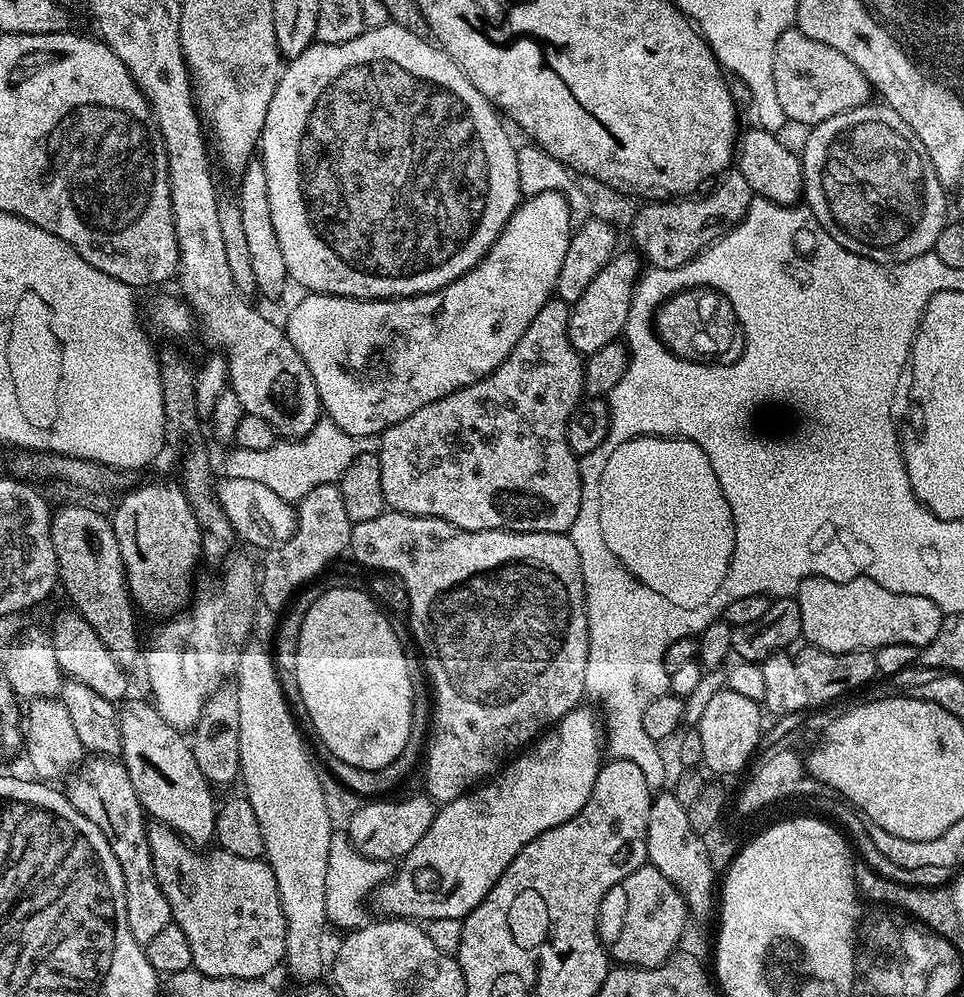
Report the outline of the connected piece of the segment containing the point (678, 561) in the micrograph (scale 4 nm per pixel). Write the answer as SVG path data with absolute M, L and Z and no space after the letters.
M636 436L611 452L599 486L600 529L616 559L641 584L676 606L693 610L709 601L729 572L736 531L729 503L706 452L683 437Z

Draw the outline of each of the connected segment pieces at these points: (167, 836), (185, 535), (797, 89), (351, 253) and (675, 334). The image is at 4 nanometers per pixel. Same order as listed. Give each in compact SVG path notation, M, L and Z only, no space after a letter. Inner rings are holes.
M159 822L149 823L148 841L150 854L154 858L154 874L158 878L158 886L162 886L166 902L170 902L172 923L178 925L182 934L186 934L186 942L190 942L192 967L197 972L214 978L262 980L271 977L271 972L279 964L281 967L285 963L288 923L282 914L278 882L267 859L247 860L223 850L208 852L203 856L200 853L203 851L190 846L175 830Z
M179 483L140 484L120 500L110 521L117 536L128 591L141 613L171 618L187 609L194 596L192 571L201 559L200 527Z
M793 26L778 38L774 55L774 86L778 89L778 102L794 125L821 124L834 114L842 114L851 108L869 103L874 88L866 74L846 54L826 46L814 38L806 38Z
M393 22L380 28L368 28L358 38L341 44L313 42L298 54L298 58L287 61L274 98L270 98L270 110L266 110L258 156L266 170L270 218L274 221L274 234L278 234L278 246L282 246L289 281L293 285L301 284L312 294L349 296L355 300L394 300L398 296L436 292L466 274L492 249L522 199L516 157L518 148L516 144L512 145L503 123L501 113L474 87L470 78L466 78L443 47Z
M706 282L690 284L690 286L684 286L684 288L672 290L662 300L656 302L656 306L652 308L650 316L660 318L660 326L650 328L650 330L662 330L662 336L672 346L672 352L686 354L686 357L708 356L708 354L714 354L714 352L718 352L718 350L722 350L726 346L728 334L730 334L728 326L726 326L726 320L730 320L730 312L736 312L736 310L722 296L720 284L716 284L716 286L714 284L706 284ZM706 304L718 304L712 310L712 316L706 314L706 312L710 312L710 310L706 310Z

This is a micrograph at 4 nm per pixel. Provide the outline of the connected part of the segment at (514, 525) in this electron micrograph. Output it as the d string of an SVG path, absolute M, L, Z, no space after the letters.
M553 298L546 302L546 306L542 306L542 310L538 310L534 322L530 322L530 326L526 326L526 334L522 334L522 338L518 338L518 346L514 346L514 350L510 350L510 354L492 371L488 376L483 376L478 382L474 382L465 388L459 388L457 392L452 392L448 396L444 396L438 402L430 402L430 406L422 406L422 410L414 410L414 414L410 414L410 418L402 418L402 422L398 422L394 426L390 426L386 431L379 433L378 436L378 455L380 465L382 466L382 494L384 495L384 503L393 512L405 512L411 516L433 516L434 518L442 518L445 525L451 526L453 529L462 532L481 532L482 530L502 530L503 532L558 532L567 533L571 529L574 518L578 518L578 510L580 503L584 497L584 486L580 478L580 460L575 452L572 451L570 442L568 441L568 423L570 418L575 416L577 408L582 403L584 396L584 360L579 352L574 350L574 346L568 337L568 313L570 306L565 300Z

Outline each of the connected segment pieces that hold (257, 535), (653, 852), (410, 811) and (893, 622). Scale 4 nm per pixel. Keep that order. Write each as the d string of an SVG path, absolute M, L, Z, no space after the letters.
M224 476L215 481L214 491L230 526L241 541L257 544L264 550L269 546L286 542L294 534L297 509L289 501L274 494L270 486L262 486L262 482L254 482L251 478Z
M660 790L652 797L650 818L646 826L648 839L647 863L656 868L675 888L679 890L684 899L684 905L693 917L704 916L714 908L714 888L712 883L717 883L717 873L713 872L707 858L706 846L703 845L701 833L690 826L688 809L678 802L675 791Z
M419 795L412 796L409 800L380 798L375 802L361 803L364 805L349 818L348 829L346 829L346 835L352 841L353 848L372 860L389 862L403 858L407 852L414 850L414 846L418 846L418 841L422 839L422 834L426 834L426 830L430 830L438 811L431 796Z
M811 576L800 583L794 599L802 614L803 639L811 647L827 652L875 650L894 642L921 650L938 634L945 618L930 598L886 590L886 586L865 576L853 580Z

